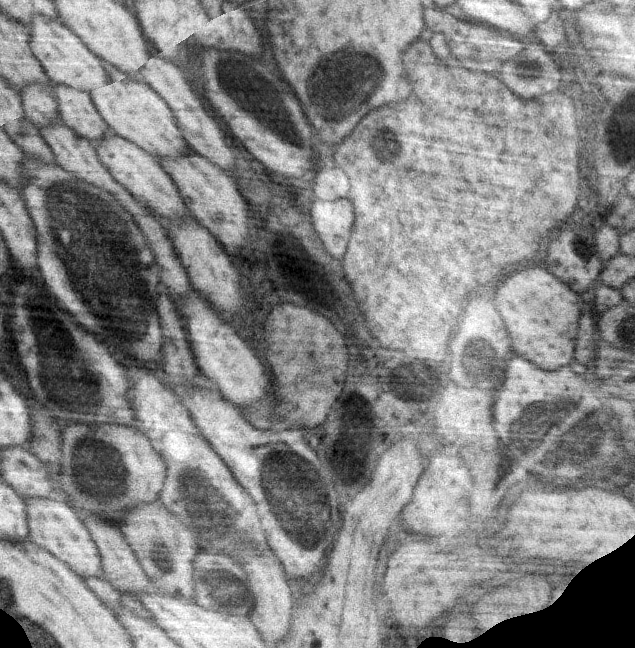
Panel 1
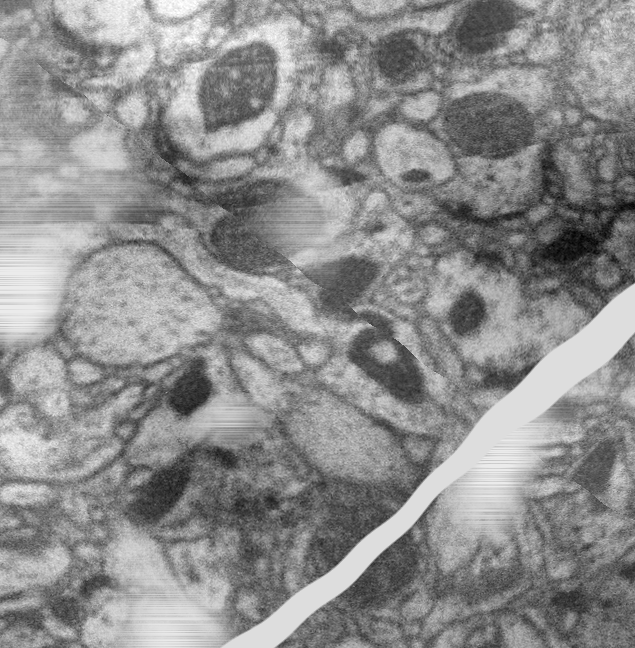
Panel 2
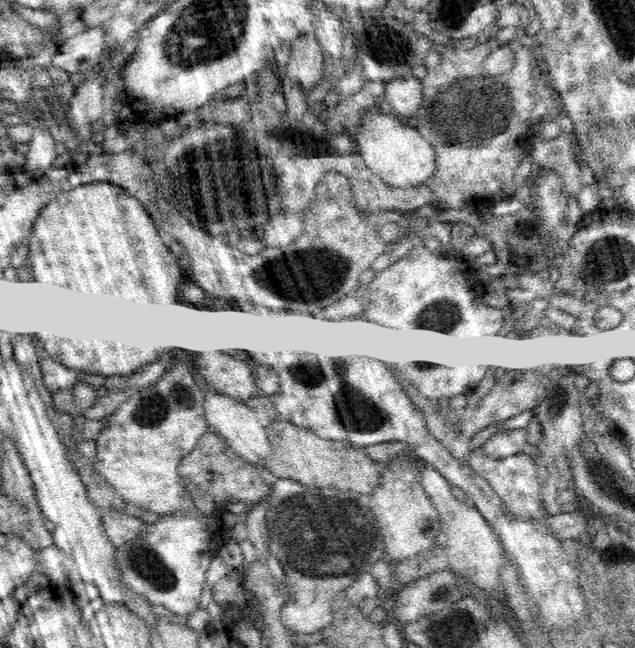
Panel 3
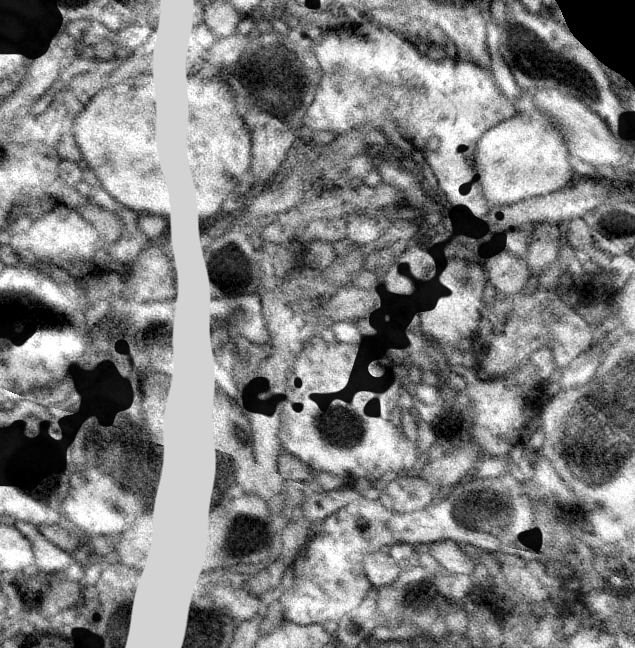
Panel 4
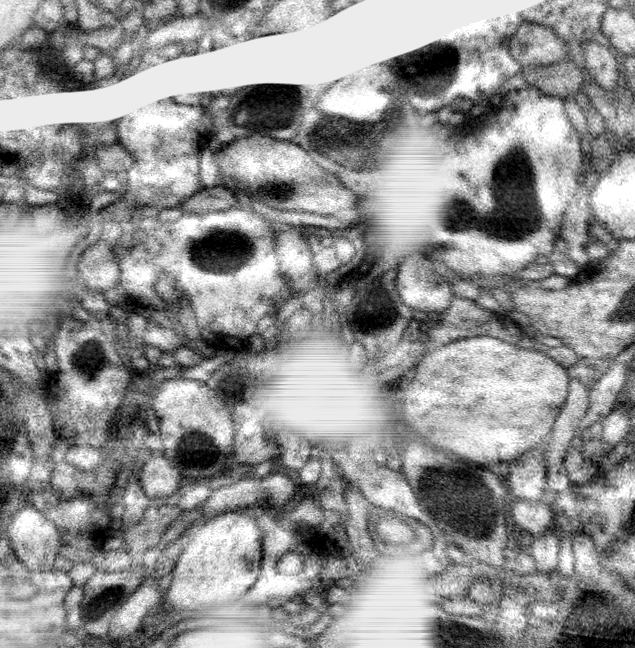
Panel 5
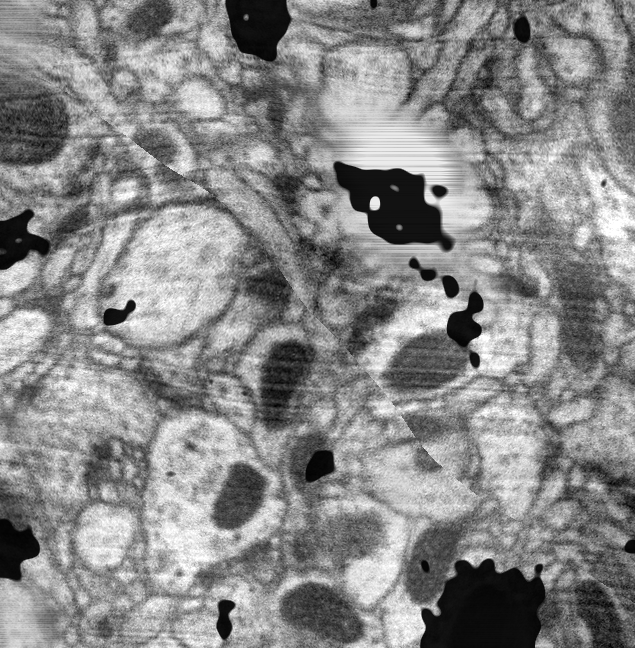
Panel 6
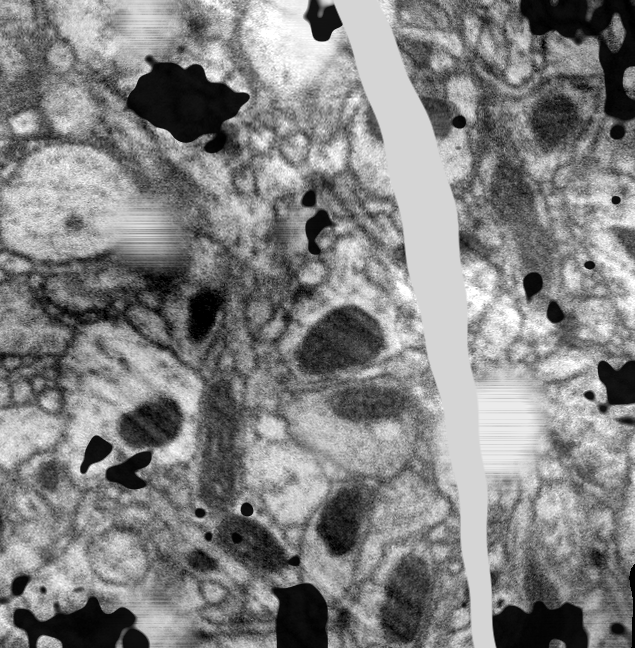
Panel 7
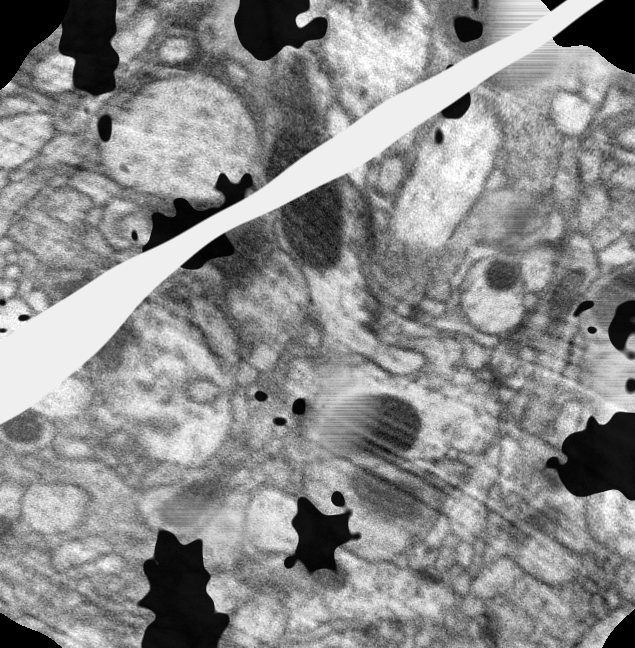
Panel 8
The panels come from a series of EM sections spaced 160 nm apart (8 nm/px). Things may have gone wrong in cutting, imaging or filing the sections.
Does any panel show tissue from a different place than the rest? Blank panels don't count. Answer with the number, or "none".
1

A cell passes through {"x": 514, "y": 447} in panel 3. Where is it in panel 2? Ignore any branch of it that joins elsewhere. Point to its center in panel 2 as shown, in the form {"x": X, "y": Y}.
{"x": 540, "y": 488}

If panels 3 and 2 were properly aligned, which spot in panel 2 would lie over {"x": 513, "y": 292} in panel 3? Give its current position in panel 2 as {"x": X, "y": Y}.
{"x": 546, "y": 292}

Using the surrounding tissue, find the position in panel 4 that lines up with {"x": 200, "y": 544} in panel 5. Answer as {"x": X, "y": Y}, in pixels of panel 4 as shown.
{"x": 506, "y": 199}

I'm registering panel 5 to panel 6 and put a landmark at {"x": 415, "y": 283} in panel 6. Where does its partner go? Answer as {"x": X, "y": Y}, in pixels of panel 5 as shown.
{"x": 241, "y": 329}

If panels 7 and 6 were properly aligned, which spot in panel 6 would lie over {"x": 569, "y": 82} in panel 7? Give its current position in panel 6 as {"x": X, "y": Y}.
{"x": 590, "y": 100}

